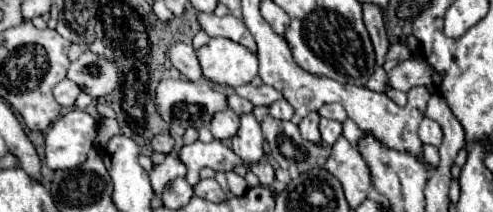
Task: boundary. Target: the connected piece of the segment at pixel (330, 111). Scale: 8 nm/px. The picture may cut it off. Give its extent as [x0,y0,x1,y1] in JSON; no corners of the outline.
[319,103,347,123]

